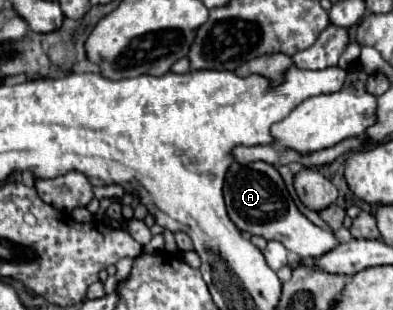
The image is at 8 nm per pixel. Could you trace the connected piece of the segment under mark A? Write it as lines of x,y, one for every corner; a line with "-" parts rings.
254,161
248,165
232,163
226,173
224,201
226,201
228,217
242,233
260,235
266,241
270,239
280,241
288,251
298,253
302,259
320,257
322,253
334,249
340,243
332,231
324,231
316,227
296,209
280,173
270,163
264,161

